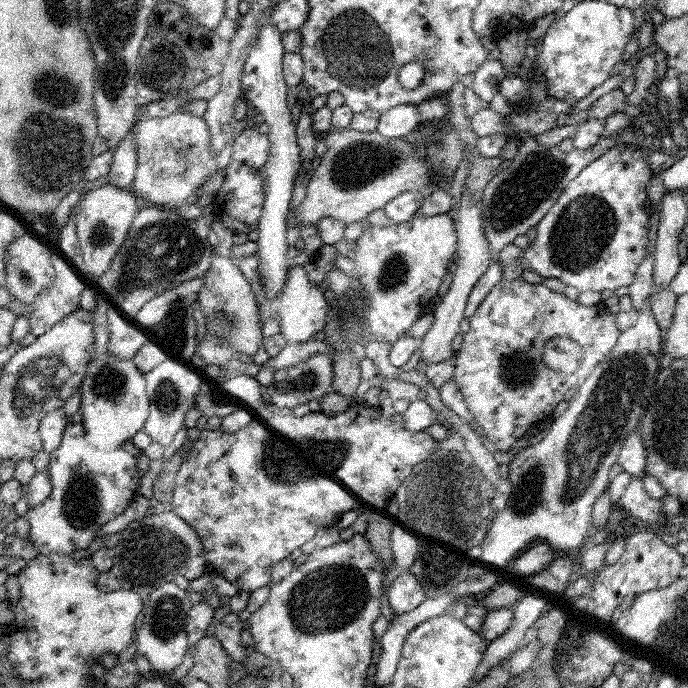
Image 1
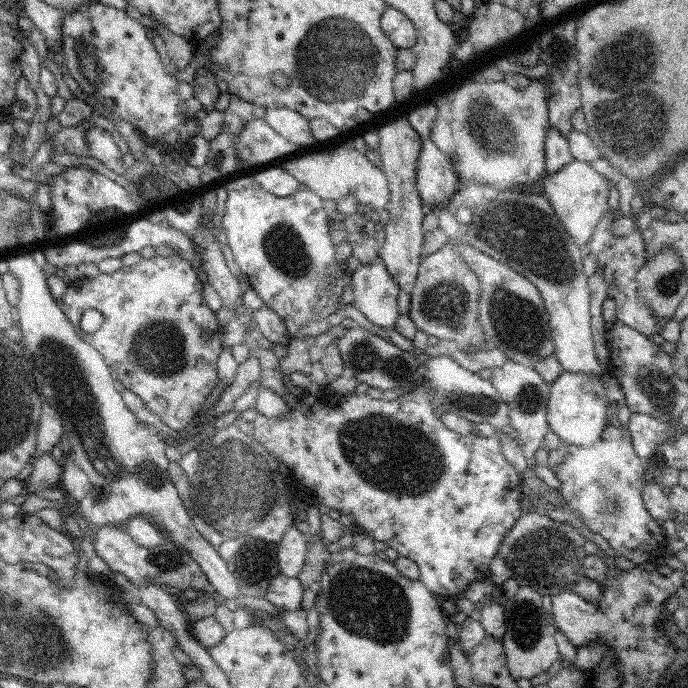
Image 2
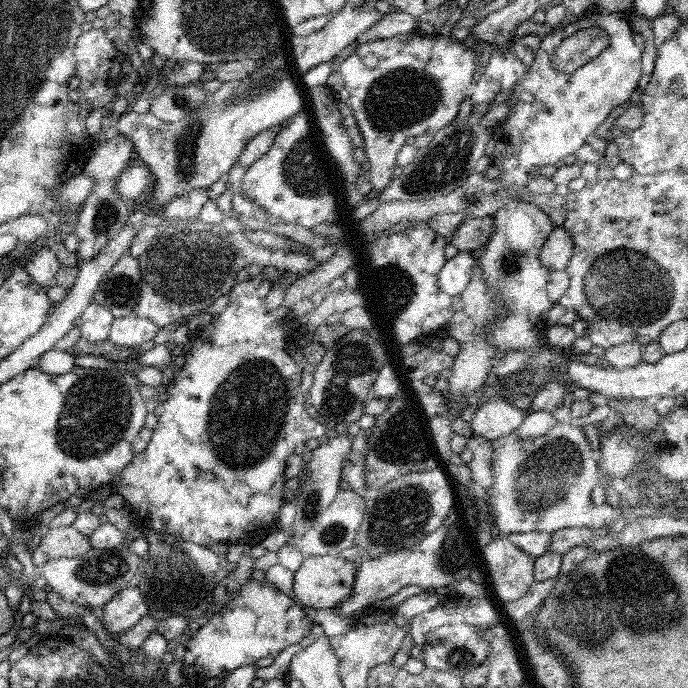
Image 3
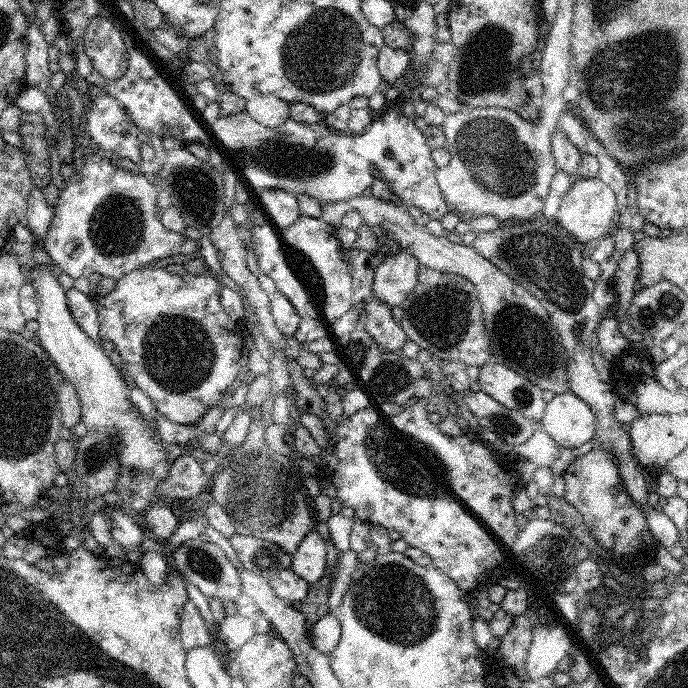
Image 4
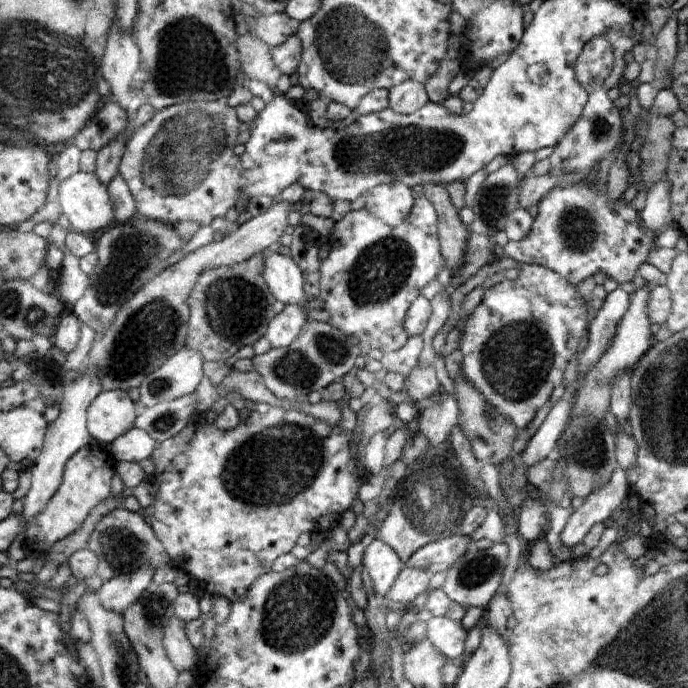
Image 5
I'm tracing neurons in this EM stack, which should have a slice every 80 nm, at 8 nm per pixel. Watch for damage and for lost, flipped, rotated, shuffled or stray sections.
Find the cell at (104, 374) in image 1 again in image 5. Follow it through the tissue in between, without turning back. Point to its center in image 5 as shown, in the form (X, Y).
(113, 414)

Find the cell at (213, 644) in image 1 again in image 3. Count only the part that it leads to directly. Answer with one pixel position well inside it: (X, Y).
(59, 542)

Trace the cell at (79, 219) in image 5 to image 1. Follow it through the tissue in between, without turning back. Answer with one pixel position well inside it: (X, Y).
(106, 215)

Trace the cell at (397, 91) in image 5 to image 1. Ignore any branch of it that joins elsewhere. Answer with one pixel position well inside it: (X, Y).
(400, 122)

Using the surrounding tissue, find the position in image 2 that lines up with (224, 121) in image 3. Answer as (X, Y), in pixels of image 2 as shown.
(102, 430)

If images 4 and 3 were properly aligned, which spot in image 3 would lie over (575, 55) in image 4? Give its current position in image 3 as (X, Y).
(658, 537)

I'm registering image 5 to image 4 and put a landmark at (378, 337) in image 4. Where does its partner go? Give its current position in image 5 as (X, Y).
(299, 329)

